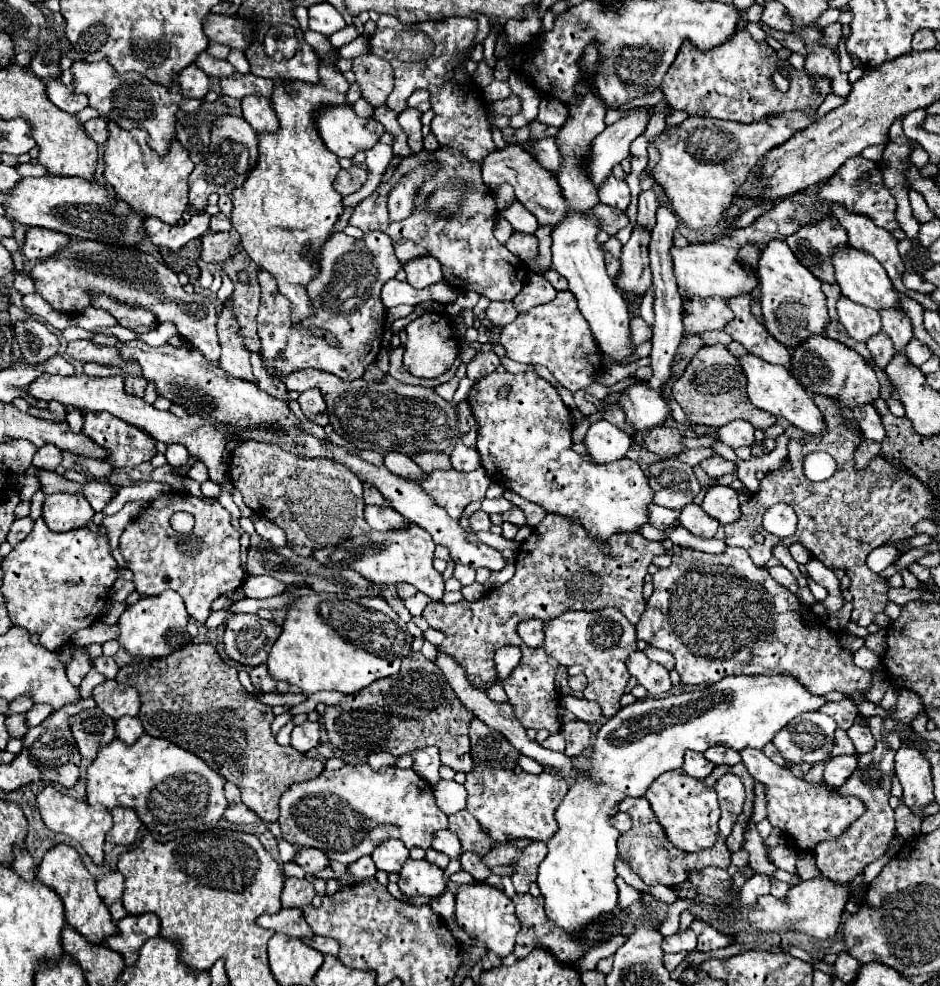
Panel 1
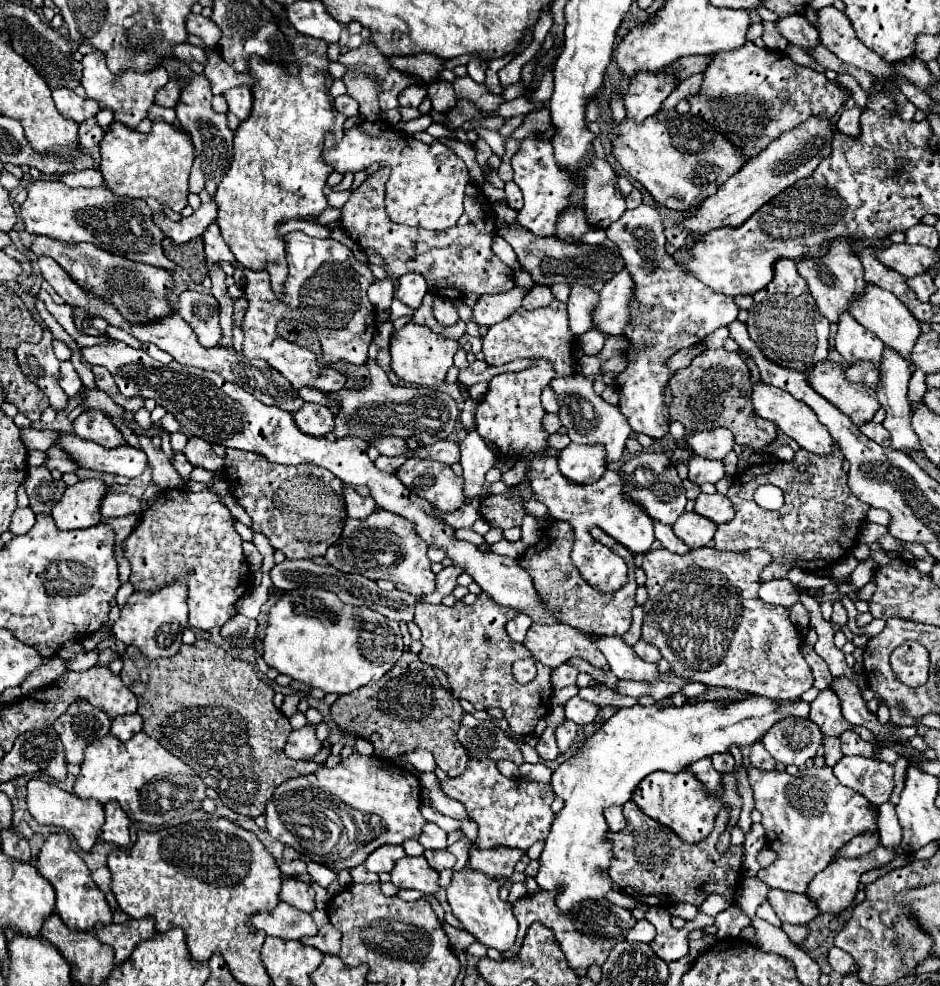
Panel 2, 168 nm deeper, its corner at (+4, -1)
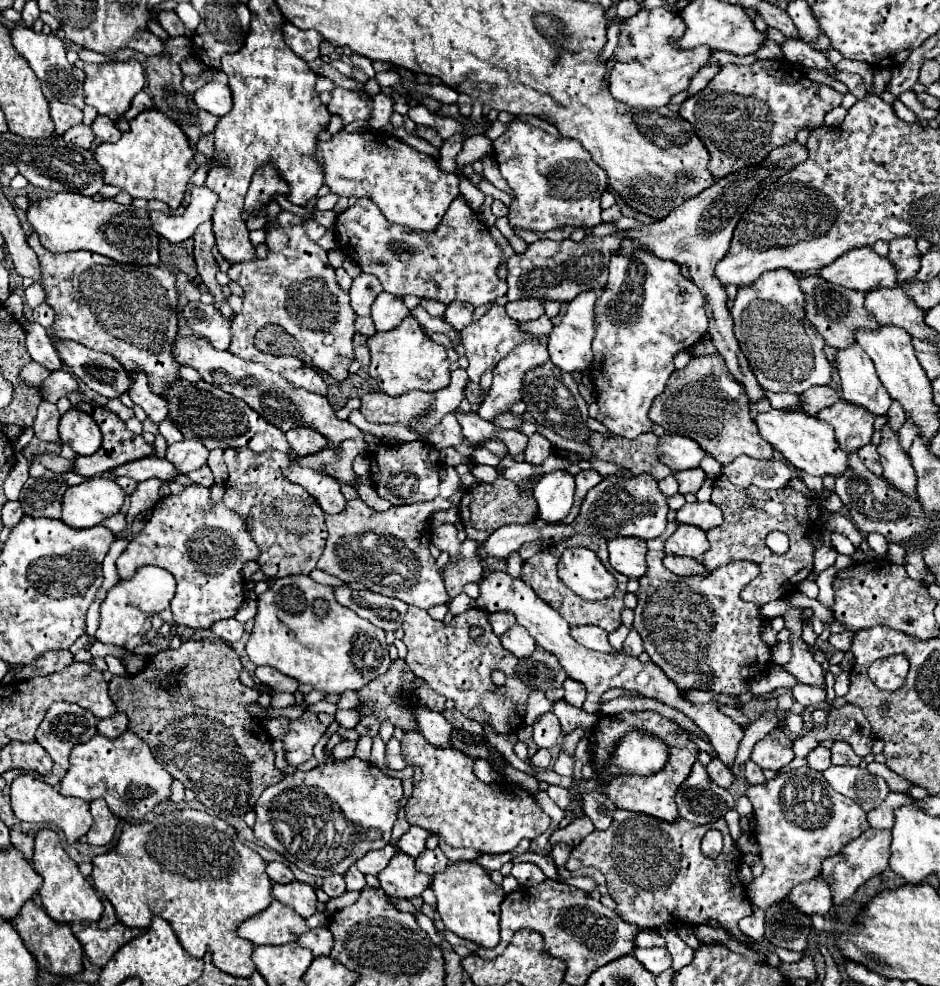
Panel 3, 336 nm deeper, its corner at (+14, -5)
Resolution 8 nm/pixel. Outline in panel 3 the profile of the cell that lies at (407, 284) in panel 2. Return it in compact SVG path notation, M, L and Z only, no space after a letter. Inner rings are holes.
M380 292L372 304L372 320L378 332L396 328L406 316L410 316L410 310L404 306L402 296L394 296L388 292Z

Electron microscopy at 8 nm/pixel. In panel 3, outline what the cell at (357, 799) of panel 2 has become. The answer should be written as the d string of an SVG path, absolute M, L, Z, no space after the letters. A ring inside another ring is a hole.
M356 756L346 760L332 760L326 764L318 764L314 770L308 772L296 770L294 774L288 774L284 782L268 786L254 806L254 834L258 840L268 844L272 850L282 854L290 864L298 866L306 874L322 878L332 874L344 874L368 850L378 850L388 844L392 826L398 818L396 814L400 800L402 780L386 776L380 768Z

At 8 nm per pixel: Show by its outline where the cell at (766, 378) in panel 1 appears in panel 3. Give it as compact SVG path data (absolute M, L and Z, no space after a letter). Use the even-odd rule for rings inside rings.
M772 408L770 412L760 412L754 418L760 436L770 442L776 450L780 450L784 454L784 458L788 462L792 462L794 466L802 468L804 472L812 474L812 476L840 476L846 466L846 452L840 450L840 446L836 444L832 426L824 424L822 420L818 420L816 416L806 416L800 410L780 410L780 408Z

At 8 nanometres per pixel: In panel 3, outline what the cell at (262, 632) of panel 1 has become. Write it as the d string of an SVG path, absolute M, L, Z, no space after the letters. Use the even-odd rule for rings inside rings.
M228 618L228 620L220 620L212 626L212 632L216 634L216 638L220 638L226 644L236 642L242 634L244 634L244 626L236 620L236 618Z

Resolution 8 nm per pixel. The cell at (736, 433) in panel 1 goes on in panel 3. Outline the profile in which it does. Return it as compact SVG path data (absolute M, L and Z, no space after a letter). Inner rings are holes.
M664 434L660 438L660 460L674 472L698 468L706 452L694 440L680 434Z

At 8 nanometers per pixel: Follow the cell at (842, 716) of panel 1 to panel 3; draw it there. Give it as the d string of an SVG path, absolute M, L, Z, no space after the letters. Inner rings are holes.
M798 684L792 688L794 700L802 706L812 706L812 708L828 708L826 702L826 690L820 686L808 686L808 684Z

